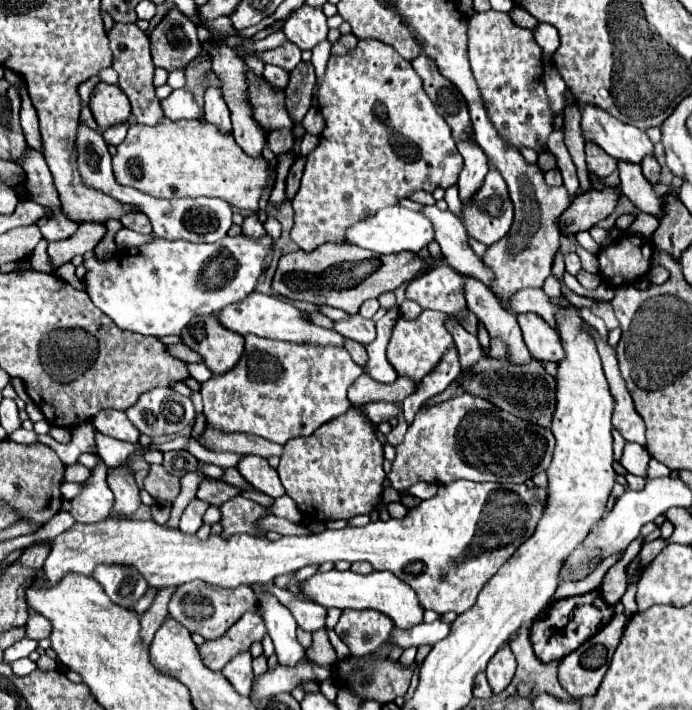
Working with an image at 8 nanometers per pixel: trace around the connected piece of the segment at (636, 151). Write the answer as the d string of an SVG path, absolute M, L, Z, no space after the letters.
M578 104L578 108L582 114L580 126L586 142L598 144L616 160L636 164L640 164L644 156L652 154L652 142L644 130L608 116L608 112L602 112L602 108L596 108L594 104Z

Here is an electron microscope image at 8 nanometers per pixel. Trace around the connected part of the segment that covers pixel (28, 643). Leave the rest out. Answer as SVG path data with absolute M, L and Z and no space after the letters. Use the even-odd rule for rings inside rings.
M24 638L24 640L16 642L16 644L12 644L10 648L6 648L6 650L4 650L4 658L6 658L6 662L14 662L14 660L18 660L18 658L28 656L28 654L34 652L36 648L38 648L38 642L36 642L36 640Z

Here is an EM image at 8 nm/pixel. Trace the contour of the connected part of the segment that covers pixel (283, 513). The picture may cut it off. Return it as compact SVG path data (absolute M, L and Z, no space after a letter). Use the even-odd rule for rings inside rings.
M280 496L280 498L276 498L270 512L272 512L274 516L286 518L286 520L290 520L290 522L300 522L300 520L302 520L296 502L294 502L290 496Z

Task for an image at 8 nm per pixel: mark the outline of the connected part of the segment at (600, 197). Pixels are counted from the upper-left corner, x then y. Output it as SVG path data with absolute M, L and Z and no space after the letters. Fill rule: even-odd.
M604 188L602 192L590 190L576 196L558 220L562 234L578 234L582 230L590 230L614 210L616 200L616 188Z

